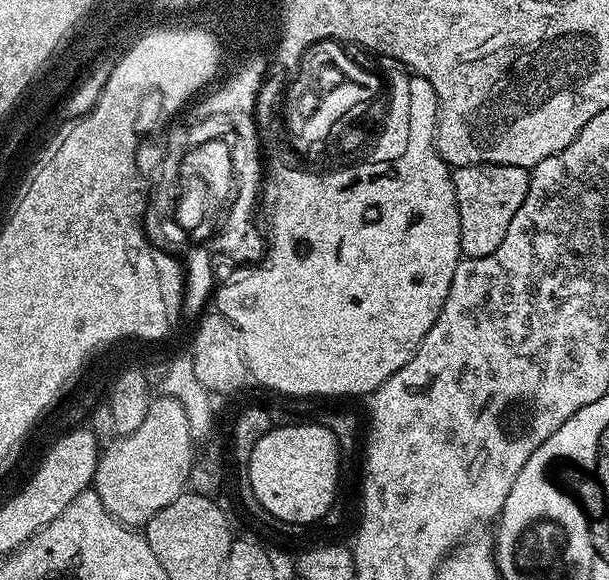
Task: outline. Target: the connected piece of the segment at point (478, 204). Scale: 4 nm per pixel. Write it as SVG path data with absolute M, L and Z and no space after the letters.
M476 164L452 169L455 198L459 206L461 227L461 255L465 258L483 258L492 254L503 242L515 210L527 198L530 169L502 164Z

